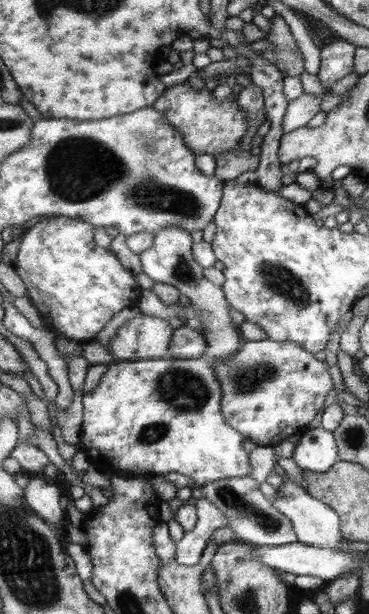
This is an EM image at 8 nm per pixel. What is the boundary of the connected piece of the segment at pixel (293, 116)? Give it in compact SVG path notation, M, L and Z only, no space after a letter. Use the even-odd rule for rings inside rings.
M326 89L326 92L319 96L304 93L298 99L291 100L287 104L282 119L281 132L285 133L298 127L305 127L310 122L310 118L319 112L318 100L329 95L331 95L331 92Z

